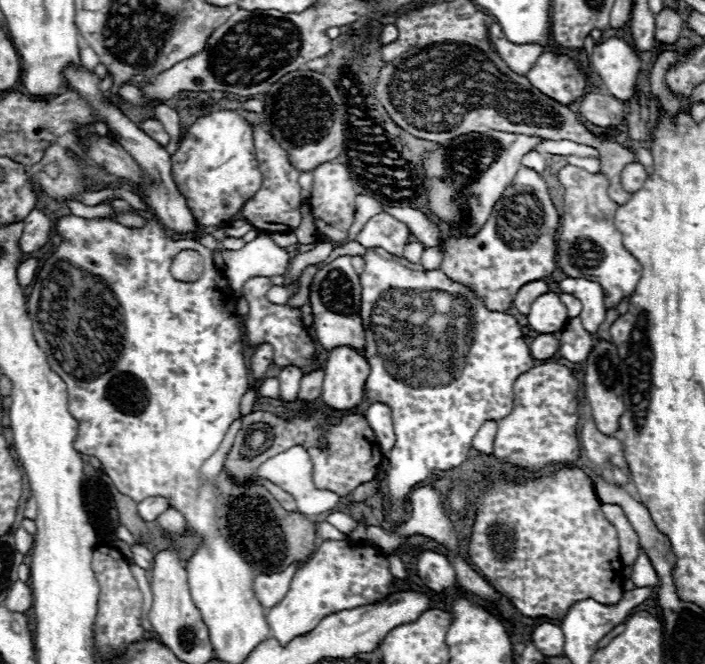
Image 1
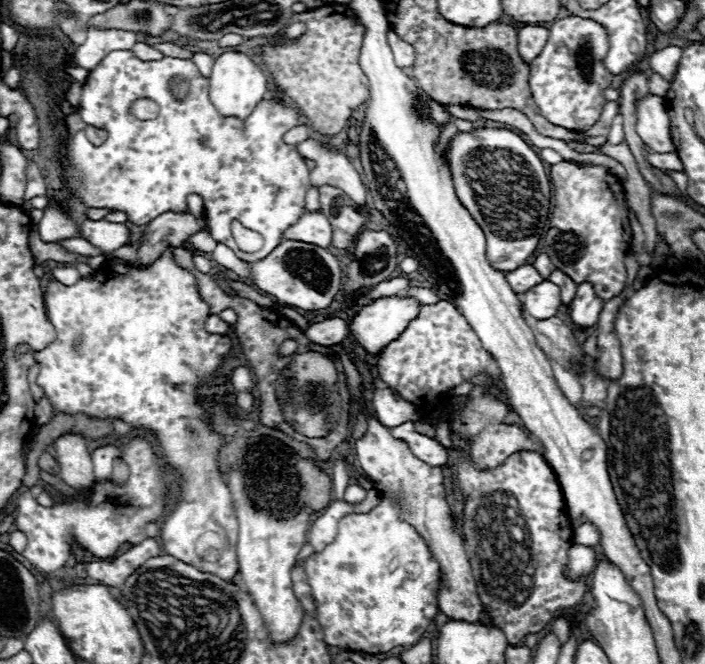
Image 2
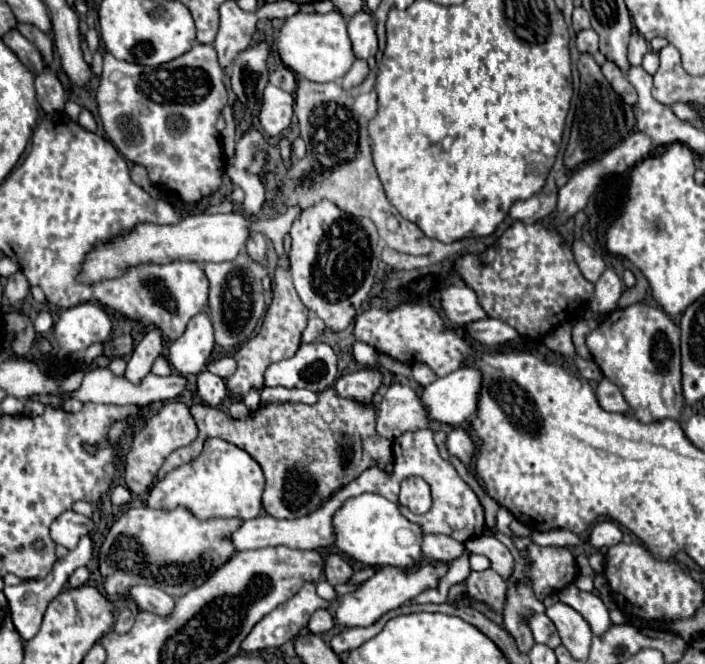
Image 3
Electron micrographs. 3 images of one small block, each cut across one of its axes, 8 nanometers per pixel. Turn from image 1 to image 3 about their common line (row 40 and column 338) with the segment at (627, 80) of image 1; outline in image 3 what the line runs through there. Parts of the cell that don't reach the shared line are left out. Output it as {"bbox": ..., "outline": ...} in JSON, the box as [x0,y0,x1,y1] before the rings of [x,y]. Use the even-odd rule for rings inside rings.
{"bbox":[336,564,448,626],"outline":[[[422,564],[418,568],[412,570],[402,570],[402,568],[394,568],[394,566],[384,566],[380,568],[370,580],[366,580],[364,584],[360,584],[358,590],[344,594],[338,598],[338,608],[336,608],[336,622],[340,626],[370,626],[374,624],[380,616],[384,616],[390,610],[400,608],[402,604],[410,602],[412,598],[416,598],[420,592],[436,588],[440,578],[448,572],[448,564],[438,564],[438,566],[430,566],[430,564]]]}

